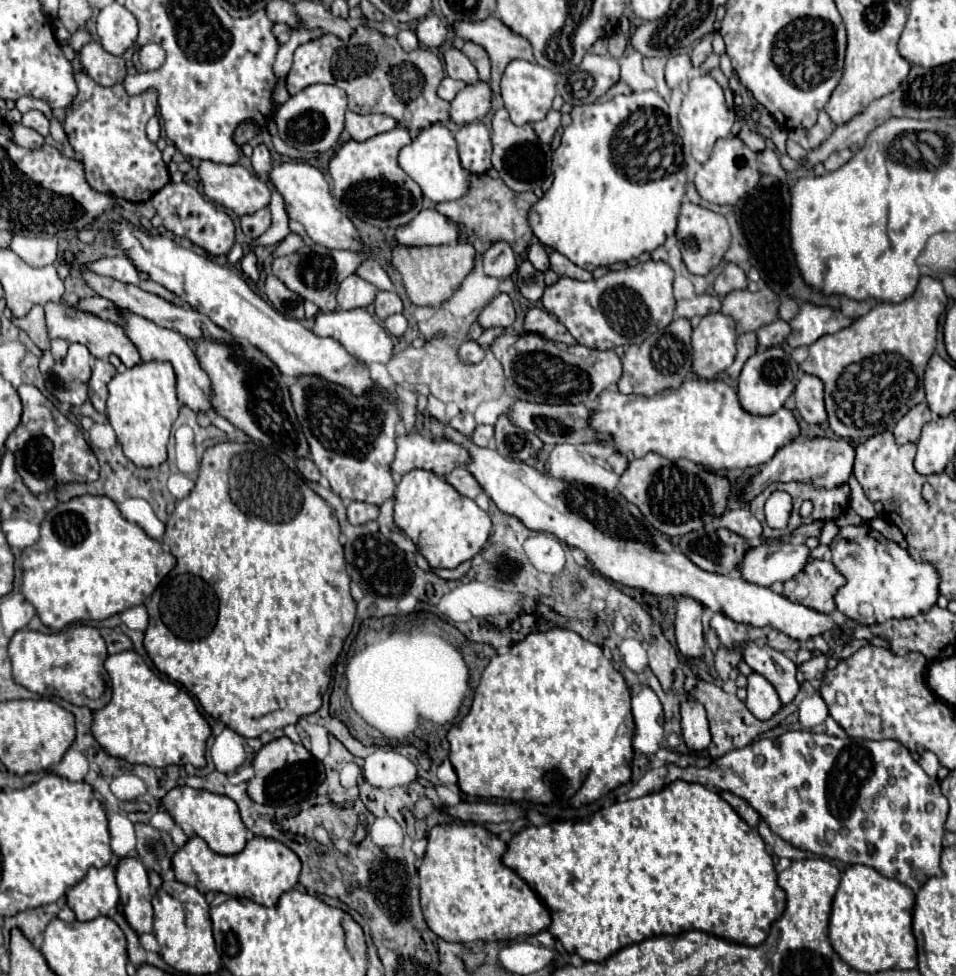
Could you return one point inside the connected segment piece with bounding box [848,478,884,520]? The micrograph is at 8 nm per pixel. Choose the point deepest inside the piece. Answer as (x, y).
(858, 502)

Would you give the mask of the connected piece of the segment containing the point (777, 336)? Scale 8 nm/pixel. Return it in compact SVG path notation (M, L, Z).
M776 320L776 322L764 324L764 326L756 332L758 344L760 344L762 348L770 348L770 346L782 344L788 334L790 334L790 326L788 326L788 322L784 322L784 320Z

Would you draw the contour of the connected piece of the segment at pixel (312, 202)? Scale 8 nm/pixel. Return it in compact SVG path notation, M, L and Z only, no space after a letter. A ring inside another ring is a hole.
M258 144L254 148L252 168L262 182L272 182L274 184L274 188L284 198L288 218L300 222L304 226L304 230L308 232L308 236L316 244L322 244L326 248L340 248L340 250L358 250L362 246L356 226L350 222L350 218L346 218L336 208L334 198L330 194L330 186L328 186L324 174L318 168L314 168L308 162L300 162L300 160L286 160L286 162L274 164L272 154L270 154L266 144Z

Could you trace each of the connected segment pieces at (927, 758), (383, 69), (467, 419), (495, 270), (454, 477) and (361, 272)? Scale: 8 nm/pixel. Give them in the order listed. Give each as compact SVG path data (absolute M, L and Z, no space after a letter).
M924 752L918 762L920 762L920 766L924 768L924 772L926 772L928 776L936 778L936 772L938 772L938 768L940 768L940 762L938 762L938 756L936 756L934 752Z
M358 26L356 34L348 42L342 42L334 34L326 34L298 46L294 52L294 66L288 72L286 82L290 94L318 82L334 84L348 94L350 110L358 114L388 114L410 132L418 132L428 128L428 124L446 124L450 120L450 102L444 102L436 94L442 78L442 64L430 50L416 48L412 52L404 52L396 38Z
M462 412L460 416L456 416L456 418L452 418L450 422L448 422L452 428L456 428L458 432L462 432L464 436L472 436L472 430L476 428L476 420L474 420L474 416L472 414L466 414L466 412Z
M494 242L484 254L484 272L494 278L506 278L516 270L516 258L506 242Z
M456 466L456 470L444 476L444 480L452 484L462 496L468 496L468 498L476 498L476 494L482 490L480 484L474 480L474 476L464 466Z
M374 258L366 260L366 262L358 268L356 274L358 274L360 278L368 280L370 284L374 284L378 290L394 290L394 284L392 284L388 272L386 272L386 270L378 264L378 260L374 260Z

